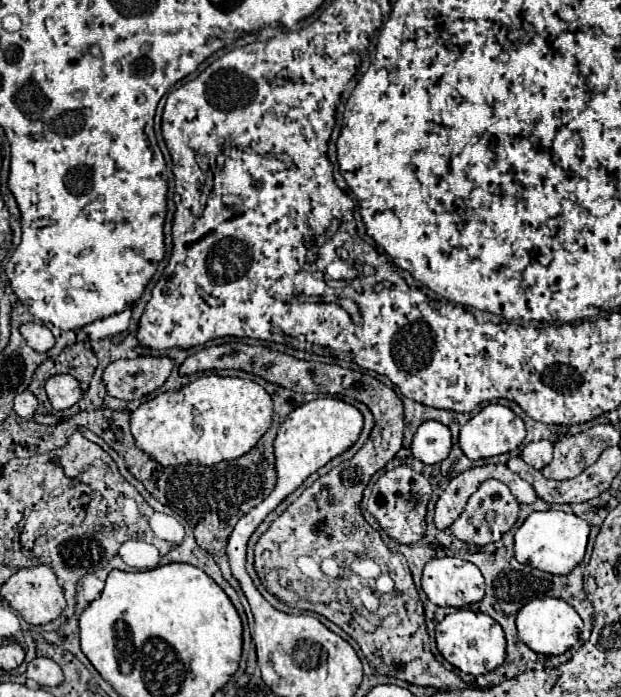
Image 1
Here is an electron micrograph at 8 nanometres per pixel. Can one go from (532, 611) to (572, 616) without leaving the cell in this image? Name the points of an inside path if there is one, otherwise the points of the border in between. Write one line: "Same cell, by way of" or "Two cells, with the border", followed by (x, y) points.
Same cell, by way of (566, 621)

